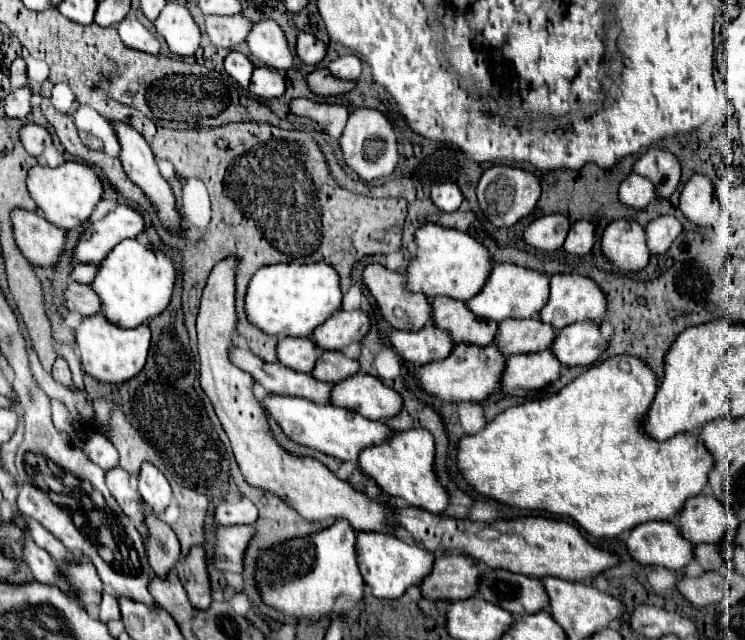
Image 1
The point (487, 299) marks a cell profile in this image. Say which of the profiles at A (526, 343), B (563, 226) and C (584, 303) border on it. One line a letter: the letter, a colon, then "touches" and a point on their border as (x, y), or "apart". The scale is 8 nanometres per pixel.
A: touches (518, 317)
B: apart
C: touches (548, 296)

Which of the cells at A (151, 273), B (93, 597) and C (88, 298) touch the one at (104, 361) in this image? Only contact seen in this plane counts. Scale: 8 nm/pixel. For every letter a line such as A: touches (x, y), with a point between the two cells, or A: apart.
A: touches (119, 325)
B: apart
C: touches (92, 314)

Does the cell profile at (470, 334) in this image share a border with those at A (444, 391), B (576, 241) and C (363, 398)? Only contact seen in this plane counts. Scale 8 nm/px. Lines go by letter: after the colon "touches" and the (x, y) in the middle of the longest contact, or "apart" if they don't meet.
A: touches (475, 344)
B: apart
C: apart

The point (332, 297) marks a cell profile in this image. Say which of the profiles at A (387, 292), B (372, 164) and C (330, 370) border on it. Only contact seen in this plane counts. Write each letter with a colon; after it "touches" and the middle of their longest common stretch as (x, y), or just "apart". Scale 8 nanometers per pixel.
A: apart
B: apart
C: apart

